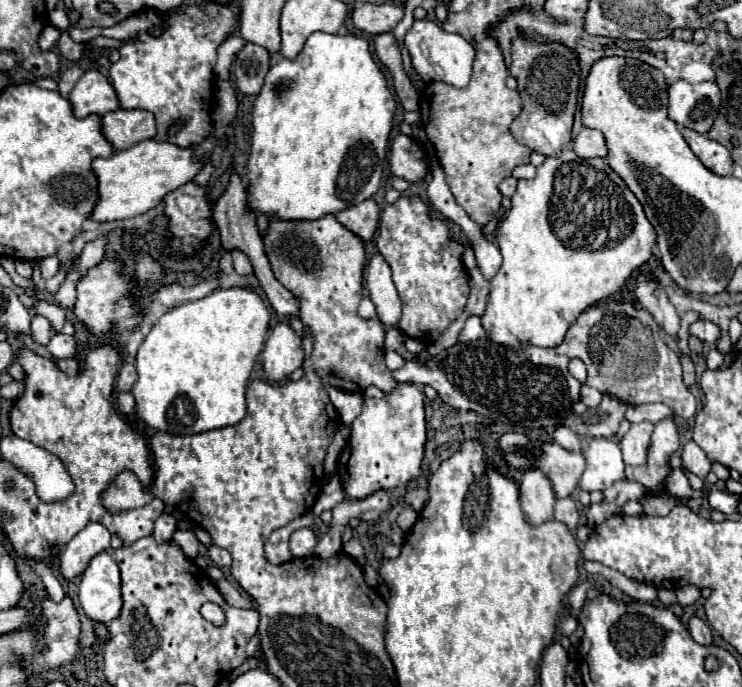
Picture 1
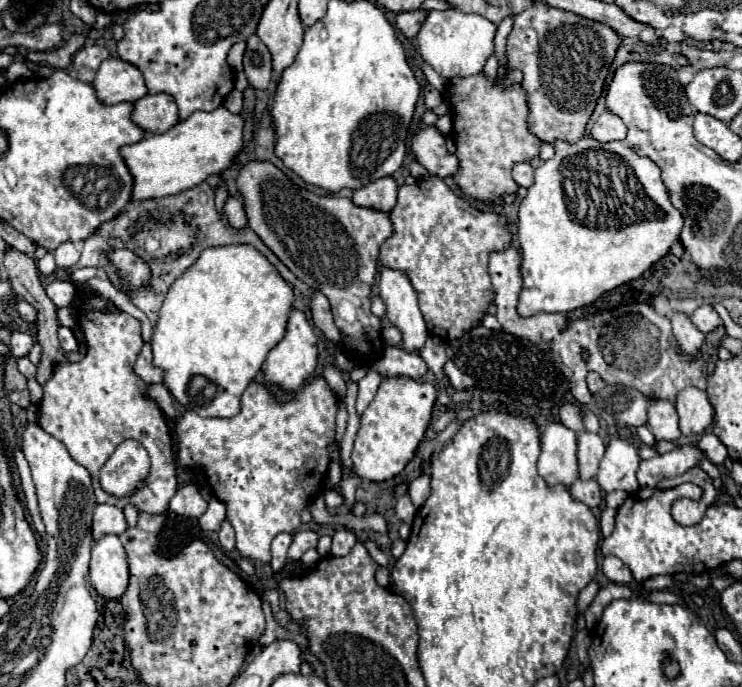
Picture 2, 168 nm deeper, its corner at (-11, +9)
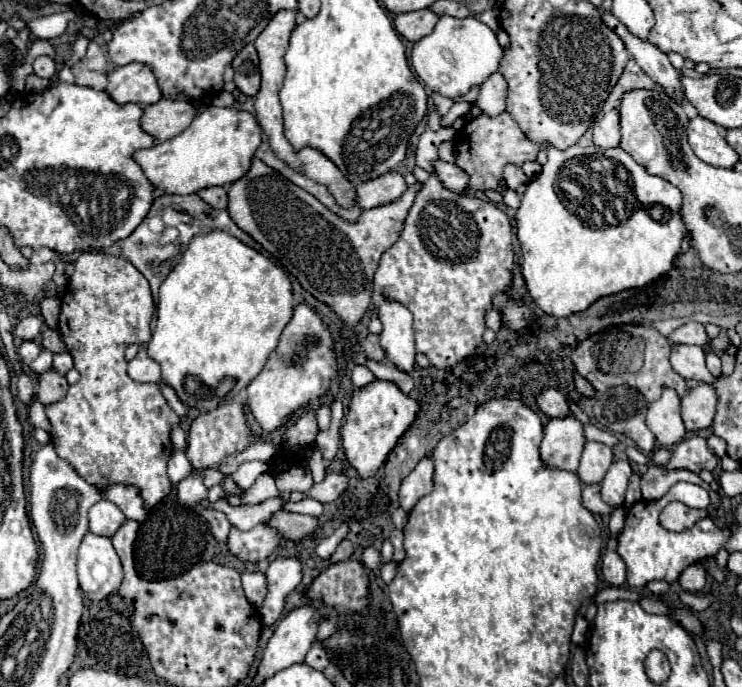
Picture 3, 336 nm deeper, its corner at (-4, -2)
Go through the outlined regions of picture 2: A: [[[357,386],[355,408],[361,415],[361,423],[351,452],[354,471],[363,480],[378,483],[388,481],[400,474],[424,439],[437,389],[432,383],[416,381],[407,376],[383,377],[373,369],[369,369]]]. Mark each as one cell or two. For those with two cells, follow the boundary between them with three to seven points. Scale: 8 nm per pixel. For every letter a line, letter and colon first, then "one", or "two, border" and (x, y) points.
A: two, border (383, 377), (373, 396), (362, 414)

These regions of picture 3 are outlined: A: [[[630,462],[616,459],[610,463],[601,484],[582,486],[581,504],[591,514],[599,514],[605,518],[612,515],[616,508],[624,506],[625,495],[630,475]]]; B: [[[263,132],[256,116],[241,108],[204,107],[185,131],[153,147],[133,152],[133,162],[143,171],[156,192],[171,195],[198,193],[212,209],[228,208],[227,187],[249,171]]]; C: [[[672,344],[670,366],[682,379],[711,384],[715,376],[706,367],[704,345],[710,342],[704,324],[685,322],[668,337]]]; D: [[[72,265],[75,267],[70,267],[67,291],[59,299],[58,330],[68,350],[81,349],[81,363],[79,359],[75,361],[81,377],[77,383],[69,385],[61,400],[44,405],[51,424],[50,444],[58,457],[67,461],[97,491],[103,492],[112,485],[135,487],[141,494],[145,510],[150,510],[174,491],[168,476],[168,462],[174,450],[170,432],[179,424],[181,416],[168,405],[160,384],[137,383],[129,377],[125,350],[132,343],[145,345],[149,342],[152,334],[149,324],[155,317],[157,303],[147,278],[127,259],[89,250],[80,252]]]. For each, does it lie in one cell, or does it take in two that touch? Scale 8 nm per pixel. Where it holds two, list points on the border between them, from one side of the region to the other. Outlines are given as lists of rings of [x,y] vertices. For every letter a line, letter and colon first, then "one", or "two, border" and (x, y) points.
A: two, border (600, 484), (600, 497), (605, 502), (616, 507)
B: two, border (226, 187), (224, 185), (207, 186), (197, 192)
C: two, border (672, 344), (694, 344), (700, 347)
D: one

